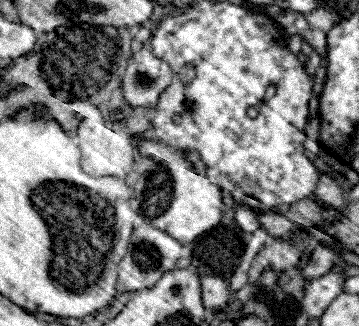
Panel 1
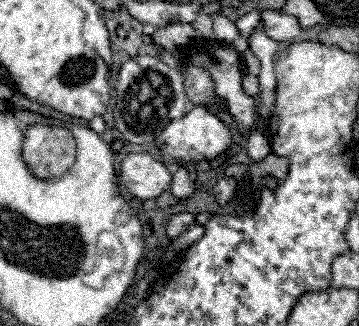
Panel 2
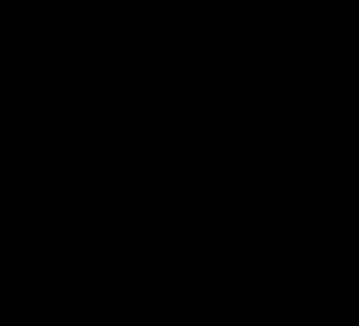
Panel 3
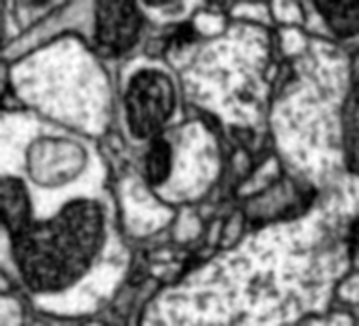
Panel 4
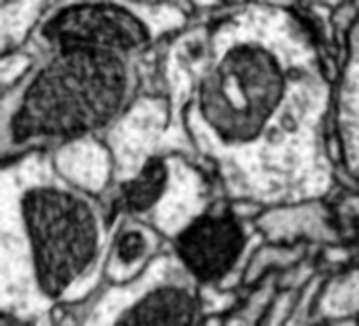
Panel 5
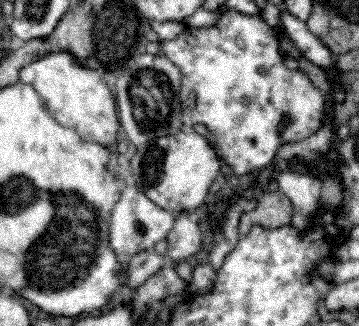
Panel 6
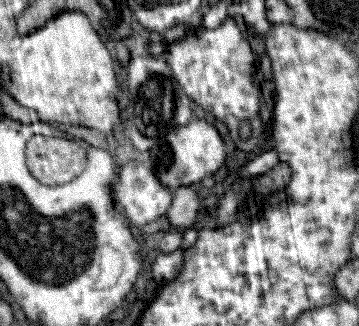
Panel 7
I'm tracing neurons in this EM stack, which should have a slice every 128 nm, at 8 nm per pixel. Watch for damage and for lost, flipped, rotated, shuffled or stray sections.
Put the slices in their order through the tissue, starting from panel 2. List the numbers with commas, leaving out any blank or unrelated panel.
2, 7, 4, 6, 1, 5

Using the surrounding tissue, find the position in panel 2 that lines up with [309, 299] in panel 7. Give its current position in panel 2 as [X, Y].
[305, 296]

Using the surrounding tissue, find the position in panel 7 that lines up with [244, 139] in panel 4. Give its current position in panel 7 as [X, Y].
[245, 149]

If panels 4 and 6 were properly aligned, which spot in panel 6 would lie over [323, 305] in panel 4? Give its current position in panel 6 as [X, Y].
[321, 305]

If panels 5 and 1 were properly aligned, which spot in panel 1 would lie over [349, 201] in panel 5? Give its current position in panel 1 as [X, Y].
[321, 210]

